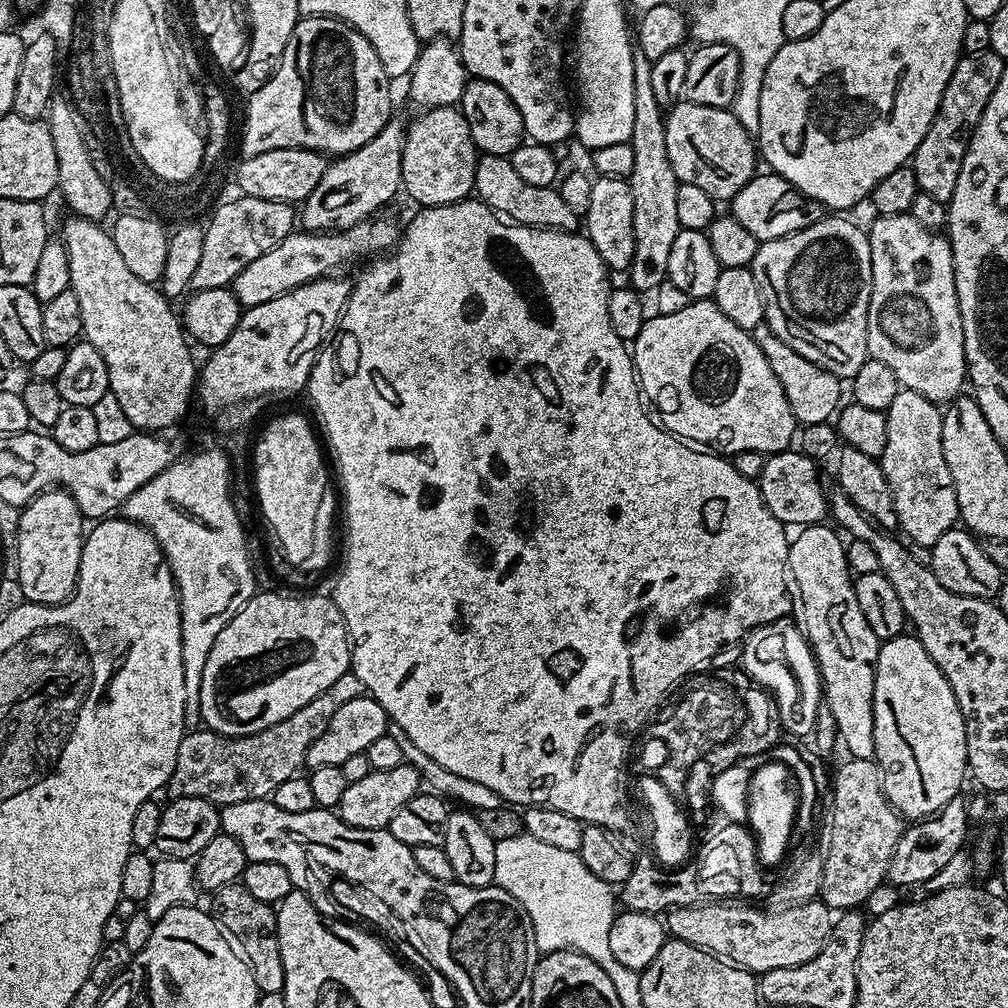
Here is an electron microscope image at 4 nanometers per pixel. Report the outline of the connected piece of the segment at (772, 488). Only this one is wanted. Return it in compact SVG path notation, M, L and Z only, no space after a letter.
M791 450L773 452L764 461L764 469L758 477L760 497L764 505L781 520L785 526L807 526L819 524L829 515L830 500L824 496L824 488L820 485L820 476L816 473L817 461L806 458Z

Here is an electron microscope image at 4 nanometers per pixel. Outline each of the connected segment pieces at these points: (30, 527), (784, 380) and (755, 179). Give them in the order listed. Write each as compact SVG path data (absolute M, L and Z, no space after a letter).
M49 490L25 504L18 522L18 576L25 601L30 604L63 604L78 582L86 521L70 493Z
M767 323L758 325L751 334L756 339L756 345L762 350L762 354L766 354L766 362L770 362L770 370L774 370L778 382L782 384L786 402L790 404L790 410L796 421L800 424L829 423L842 404L842 399L840 400L841 377L830 374L822 370L822 366L802 358L798 350L790 350L790 346L782 342L782 338L778 338L770 331Z
M757 174L752 177L742 190L730 201L730 214L758 241L782 238L786 234L794 234L798 230L806 230L806 226L814 226L814 222L824 219L826 209L824 205L812 200L809 196L797 190L790 182L786 182L778 175Z

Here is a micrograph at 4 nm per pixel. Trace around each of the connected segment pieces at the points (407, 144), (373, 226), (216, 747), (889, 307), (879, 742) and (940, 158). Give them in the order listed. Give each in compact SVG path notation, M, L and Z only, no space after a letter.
M452 105L450 107L434 107L421 111L405 129L402 154L402 188L421 207L456 204L467 199L476 185L476 162L478 149L470 136L470 126L464 113Z
M384 214L358 222L345 232L296 230L281 244L274 246L274 250L262 254L262 258L254 258L254 262L250 262L250 266L246 266L246 270L242 270L242 274L232 280L230 287L244 308L262 306L262 302L270 302L270 298L278 298L311 280L327 277L331 273L328 271L339 264L379 257L385 250L391 249L397 239L398 227L394 221L387 220Z
M350 670L346 674L342 674L342 678L338 678L338 682L326 686L326 690L322 690L322 694L318 694L318 698L306 702L306 706L302 706L302 710L290 714L290 718L286 718L274 726L266 726L266 730L258 730L258 734L219 736L217 732L207 730L185 731L182 742L178 742L178 762L172 764L172 773L166 782L166 792L169 792L167 795L172 798L177 796L206 798L217 806L269 799L272 792L278 790L278 786L282 786L282 782L286 782L286 778L297 775L305 767L310 746L314 746L314 742L318 738L322 738L326 726L330 726L330 718L334 718L334 714L338 714L339 708L346 706L346 702L354 702L354 698L363 695L365 695L364 683Z
M912 215L876 216L867 229L872 255L872 293L868 311L868 354L890 366L905 388L922 394L938 406L947 405L961 395L966 384L968 363L964 357L964 331L958 294L954 282L952 245L943 235L928 231Z
M912 634L885 640L878 650L874 674L874 757L884 777L884 793L901 817L915 822L935 816L950 798L961 795L968 772L966 726L962 710L950 690L950 682L938 670L934 658L926 654L922 642Z
M991 50L982 53L963 53L954 66L954 74L950 74L950 82L946 82L946 90L942 90L942 102L934 114L934 122L930 122L930 130L926 130L926 138L918 142L918 150L912 156L910 167L918 178L921 192L930 194L939 204L947 205L954 194L954 186L958 186L958 174L962 170L962 158L966 158L966 150L970 146L970 138L994 95L998 90L998 82L1002 82L1002 70L1006 67L1005 57L994 54Z

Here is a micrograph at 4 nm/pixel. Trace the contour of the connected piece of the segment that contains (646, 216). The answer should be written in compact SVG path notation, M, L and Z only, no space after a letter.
M634 55L634 130L631 145L634 150L634 170L627 182L634 198L634 258L628 271L629 285L646 294L654 292L668 277L670 249L680 232L677 195L680 181L670 166L670 154L666 154L665 113L654 98L650 83L652 61L645 56Z

